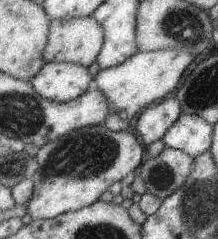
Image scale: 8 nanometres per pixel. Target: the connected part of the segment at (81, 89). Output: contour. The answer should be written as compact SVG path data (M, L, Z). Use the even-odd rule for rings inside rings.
M46 63L30 81L44 98L70 102L95 86L87 66L78 63Z

